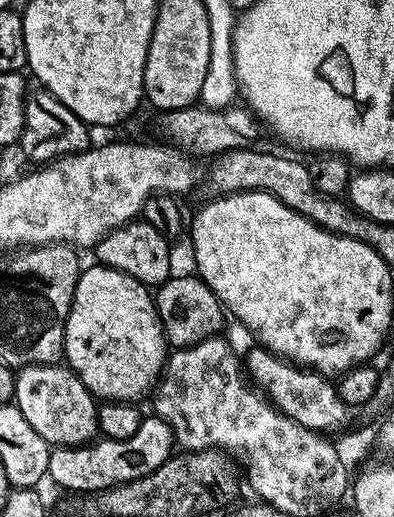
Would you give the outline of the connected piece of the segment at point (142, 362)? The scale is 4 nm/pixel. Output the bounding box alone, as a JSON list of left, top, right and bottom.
[63,265,167,401]

